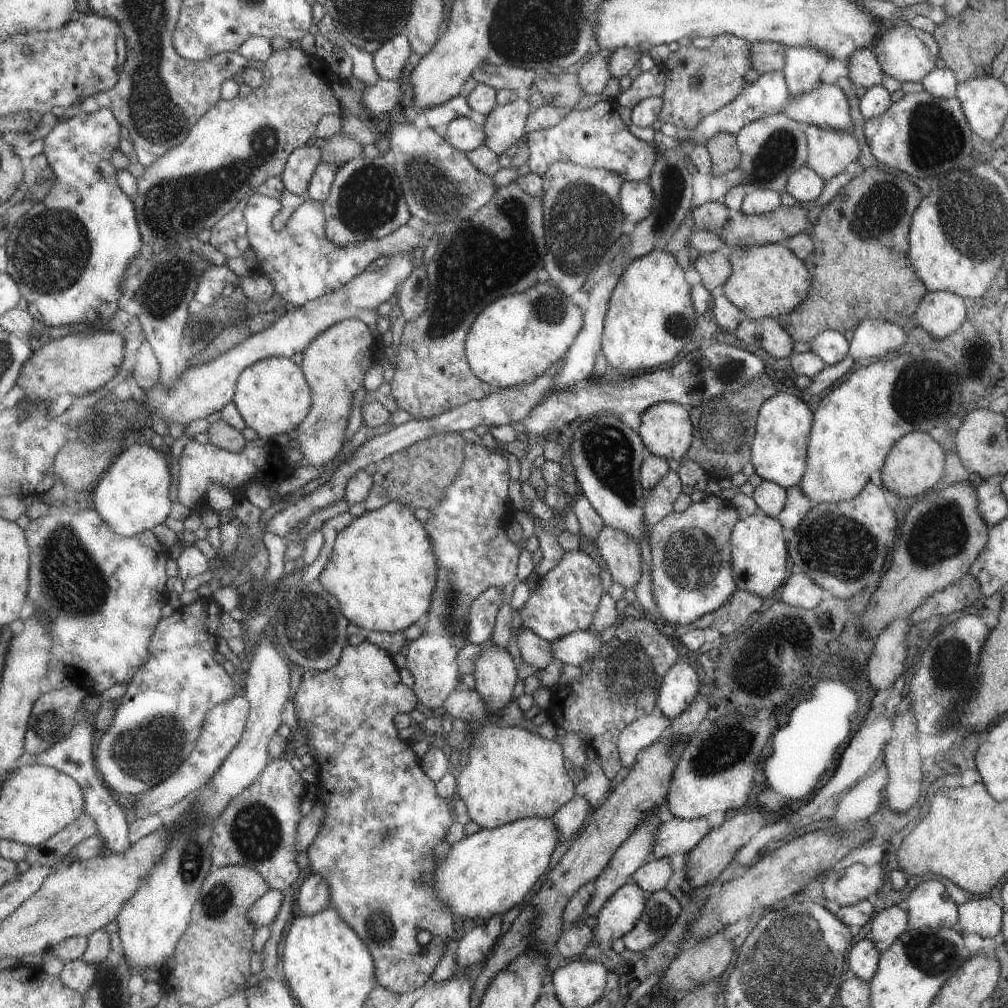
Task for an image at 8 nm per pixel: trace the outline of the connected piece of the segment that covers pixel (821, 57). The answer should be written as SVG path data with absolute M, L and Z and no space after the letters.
M786 46L784 50L786 54L782 72L790 96L816 90L816 86L820 84L821 72L831 58L826 56L826 52L810 46Z

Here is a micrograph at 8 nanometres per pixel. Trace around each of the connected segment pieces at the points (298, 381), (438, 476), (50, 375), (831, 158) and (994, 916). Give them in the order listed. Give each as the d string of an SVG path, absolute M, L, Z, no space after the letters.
M273 356L252 364L242 374L237 386L237 395L233 402L236 402L247 426L254 429L262 439L267 441L278 434L288 434L296 428L300 428L302 422L308 418L313 407L313 389L310 386L303 365L298 365L290 357Z
M444 432L385 458L377 464L375 485L365 500L366 510L378 510L390 502L434 510L462 472L462 466L466 462L466 444L468 442L461 432Z
M101 327L101 331L92 334L92 332L82 332L82 334L70 334L59 339L51 340L48 344L45 344L37 353L30 358L29 362L26 363L25 368L22 370L22 376L18 380L18 386L23 389L25 394L28 394L32 400L36 402L52 402L57 398L60 398L63 394L72 394L76 398L85 397L93 392L98 392L100 388L104 388L111 380L114 380L120 371L122 370L122 365L125 362L125 348L126 348L126 338L122 336L119 332L110 332L109 328Z
M805 127L808 156L806 166L828 182L844 172L860 156L860 144L852 132Z
M975 898L958 907L957 930L994 938L1002 930L1002 907L994 898Z

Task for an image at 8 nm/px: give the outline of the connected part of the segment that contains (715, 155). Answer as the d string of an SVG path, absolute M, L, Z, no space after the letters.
M720 132L706 142L706 150L711 156L711 174L722 176L738 167L741 161L741 152L736 144L735 135Z

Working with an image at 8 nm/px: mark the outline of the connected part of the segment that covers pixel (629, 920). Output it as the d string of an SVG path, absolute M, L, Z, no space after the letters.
M634 883L621 886L596 914L598 922L593 928L594 943L610 942L630 932L644 914L648 894Z

